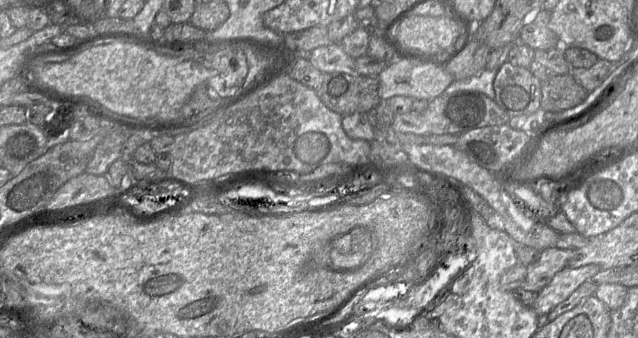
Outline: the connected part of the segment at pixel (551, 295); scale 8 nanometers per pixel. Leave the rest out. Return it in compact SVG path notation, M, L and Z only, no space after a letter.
M588 264L578 268L565 267L551 282L537 292L532 306L537 315L548 315L559 303L566 300L582 283L601 270L597 264Z

